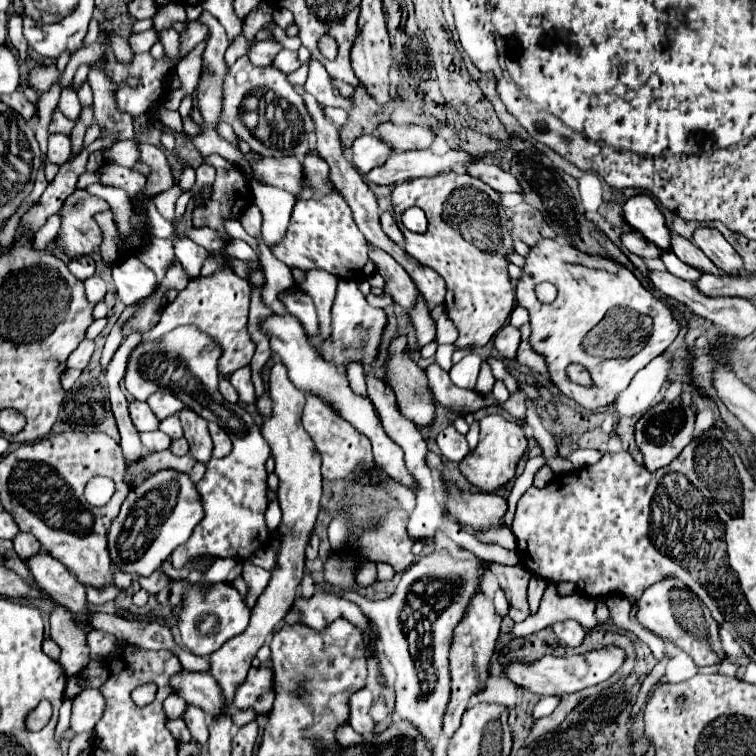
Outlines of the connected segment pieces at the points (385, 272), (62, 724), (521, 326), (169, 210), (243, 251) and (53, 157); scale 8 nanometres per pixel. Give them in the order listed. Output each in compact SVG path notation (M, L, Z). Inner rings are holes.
M372 248L372 260L378 266L376 272L386 280L384 292L390 294L394 302L400 304L404 310L412 308L412 304L416 304L418 300L418 290L406 270L396 260L392 260L392 256L380 252L378 248Z
M66 699L63 701L59 710L59 718L56 725L56 742L60 742L60 732L70 725L70 717L72 712L73 699Z
M516 306L510 314L510 324L522 332L522 340L530 338L530 324L528 324L528 312L520 306Z
M174 184L172 188L168 188L166 192L162 192L162 194L158 194L158 196L154 198L154 204L156 204L158 212L160 212L166 220L172 220L172 218L174 218L174 204L176 204L178 196L182 196L182 194L184 194L184 190L182 190L178 184Z
M232 239L225 248L227 255L230 258L239 259L242 261L258 262L259 258L254 250L243 240Z
M50 134L48 138L48 160L54 164L64 164L70 158L70 140L66 134Z

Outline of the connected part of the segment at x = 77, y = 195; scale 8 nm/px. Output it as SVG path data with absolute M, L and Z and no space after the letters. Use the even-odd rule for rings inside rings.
M76 190L64 200L60 208L60 232L56 236L56 248L68 258L80 258L92 254L102 244L102 232L94 222L94 212L110 210L110 206L86 190Z

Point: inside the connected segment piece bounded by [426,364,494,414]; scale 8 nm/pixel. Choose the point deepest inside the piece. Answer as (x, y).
(455, 399)

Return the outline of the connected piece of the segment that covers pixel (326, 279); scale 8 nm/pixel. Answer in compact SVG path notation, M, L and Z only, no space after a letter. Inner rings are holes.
M308 272L306 280L300 286L314 300L318 320L320 320L320 336L322 338L328 338L332 332L330 308L332 308L334 296L336 296L336 282L338 282L338 278L328 274L328 272Z

